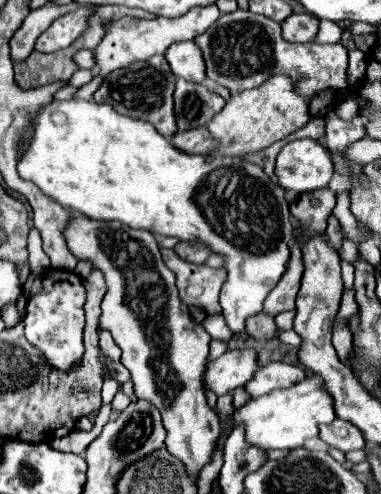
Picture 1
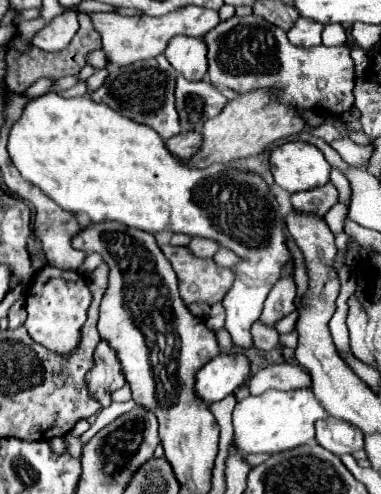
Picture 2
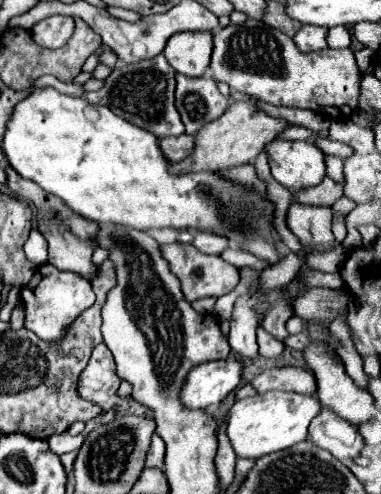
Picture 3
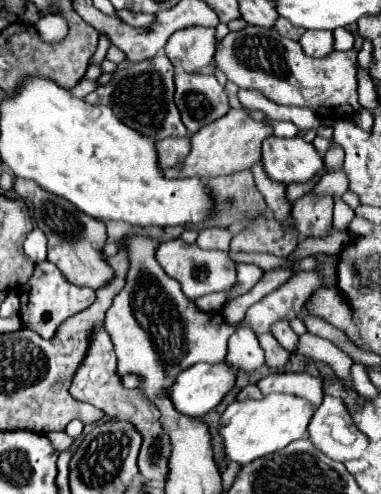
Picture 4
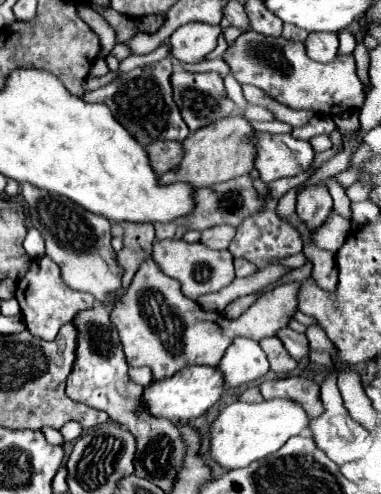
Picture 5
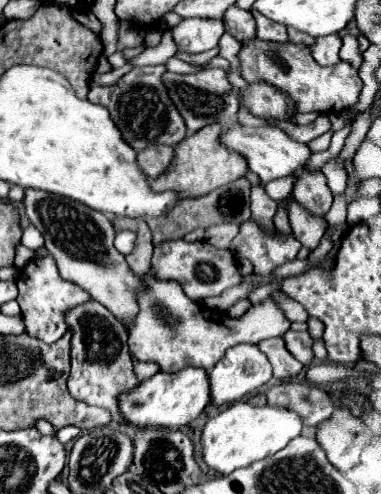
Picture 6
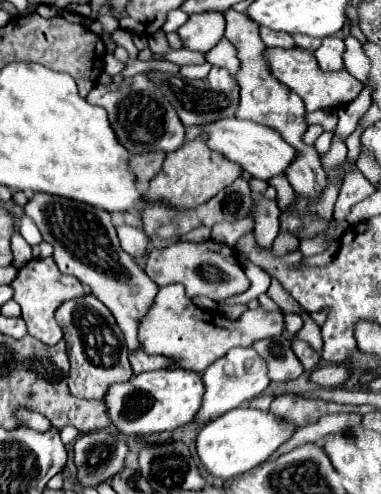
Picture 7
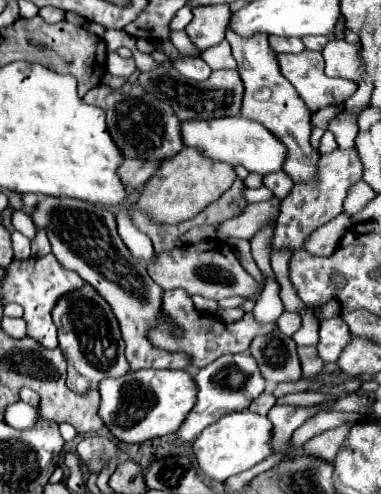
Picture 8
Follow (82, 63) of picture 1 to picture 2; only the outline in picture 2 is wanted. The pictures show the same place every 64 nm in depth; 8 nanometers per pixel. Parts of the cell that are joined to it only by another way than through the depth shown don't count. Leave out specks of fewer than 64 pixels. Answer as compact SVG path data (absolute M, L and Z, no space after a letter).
M102 50L90 52L90 54L86 56L86 62L88 62L94 70L102 70L102 68L106 68L106 56L104 56Z

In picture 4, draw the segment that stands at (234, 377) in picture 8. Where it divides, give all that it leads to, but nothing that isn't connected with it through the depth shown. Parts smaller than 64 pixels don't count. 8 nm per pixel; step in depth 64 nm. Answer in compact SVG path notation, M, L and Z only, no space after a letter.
M240 322L230 338L226 362L234 370L246 370L246 372L252 372L264 364L264 352L256 340L256 334L248 328L246 322Z

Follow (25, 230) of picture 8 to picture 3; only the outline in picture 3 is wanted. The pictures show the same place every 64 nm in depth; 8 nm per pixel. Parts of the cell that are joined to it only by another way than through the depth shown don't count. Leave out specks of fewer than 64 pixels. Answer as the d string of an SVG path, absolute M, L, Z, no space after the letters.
M36 228L28 236L28 240L24 244L24 252L26 252L28 260L34 262L36 266L46 264L46 240L40 232L36 232Z

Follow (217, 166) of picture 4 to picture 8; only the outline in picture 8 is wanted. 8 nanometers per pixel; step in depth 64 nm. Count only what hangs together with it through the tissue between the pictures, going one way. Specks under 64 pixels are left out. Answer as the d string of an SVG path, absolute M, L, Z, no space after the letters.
M184 146L176 156L160 164L158 172L148 180L144 192L140 194L138 206L162 224L180 224L202 212L202 208L214 202L222 192L226 192L234 180L236 180L234 166L210 160L200 150Z

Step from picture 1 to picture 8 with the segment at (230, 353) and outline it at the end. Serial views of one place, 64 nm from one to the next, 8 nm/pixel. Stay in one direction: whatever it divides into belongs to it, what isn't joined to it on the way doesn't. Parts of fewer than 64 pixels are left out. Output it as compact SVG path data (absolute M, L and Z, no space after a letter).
M130 370L122 378L100 382L100 416L106 428L122 442L144 442L176 432L196 404L196 382L186 370Z

